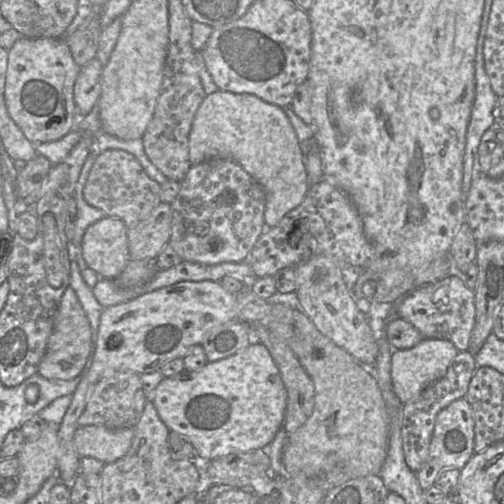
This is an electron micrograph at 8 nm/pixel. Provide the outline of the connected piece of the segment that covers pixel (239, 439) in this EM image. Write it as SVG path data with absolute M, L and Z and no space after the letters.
M251 343L245 349L220 360L208 362L195 371L183 371L164 377L147 396L159 417L170 431L186 436L196 455L213 460L230 453L247 452L263 448L275 438L284 422L287 391L279 369L270 352L262 343Z

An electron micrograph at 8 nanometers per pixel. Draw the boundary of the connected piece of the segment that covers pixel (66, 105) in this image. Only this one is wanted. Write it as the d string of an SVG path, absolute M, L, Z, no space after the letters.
M21 37L8 50L5 104L10 117L30 142L57 141L74 129L79 119L74 101L74 84L79 71L80 67L75 63L63 38Z

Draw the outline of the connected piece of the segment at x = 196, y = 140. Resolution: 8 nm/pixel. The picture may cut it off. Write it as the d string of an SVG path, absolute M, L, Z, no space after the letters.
M224 90L206 95L194 116L189 135L189 159L197 165L209 159L229 159L238 163L263 188L265 193L264 223L273 227L304 200L309 183L302 149L285 110L267 103L249 93L232 93Z

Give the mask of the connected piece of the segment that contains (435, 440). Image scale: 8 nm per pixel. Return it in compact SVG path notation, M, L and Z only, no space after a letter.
M465 398L453 401L437 414L427 459L423 467L416 473L422 490L435 486L435 481L442 470L449 468L461 470L467 464L475 454L474 426L473 411Z

